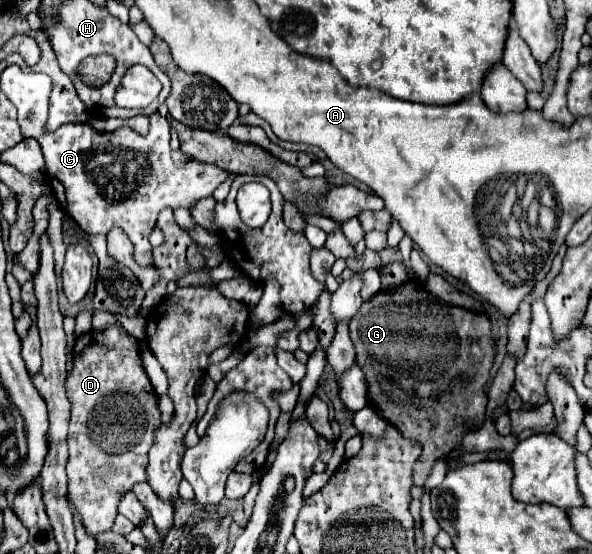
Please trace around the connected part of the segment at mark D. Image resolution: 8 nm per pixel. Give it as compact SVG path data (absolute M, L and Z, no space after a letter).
M117 325L107 329L91 329L77 337L73 347L73 369L67 377L67 397L71 401L69 421L69 501L83 517L83 525L89 535L109 531L117 517L117 505L133 485L147 481L147 453L153 445L153 431L159 425L157 393L143 369L141 347L133 335Z

